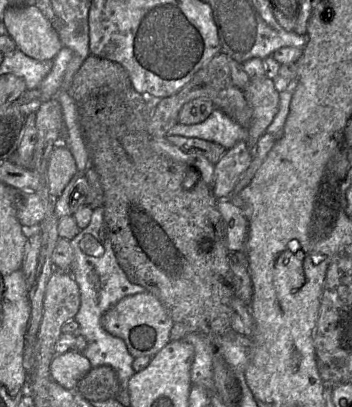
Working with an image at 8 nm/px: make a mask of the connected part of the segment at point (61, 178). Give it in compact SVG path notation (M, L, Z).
M57 143L47 163L47 185L54 197L61 196L64 188L78 172L70 150L62 143Z

